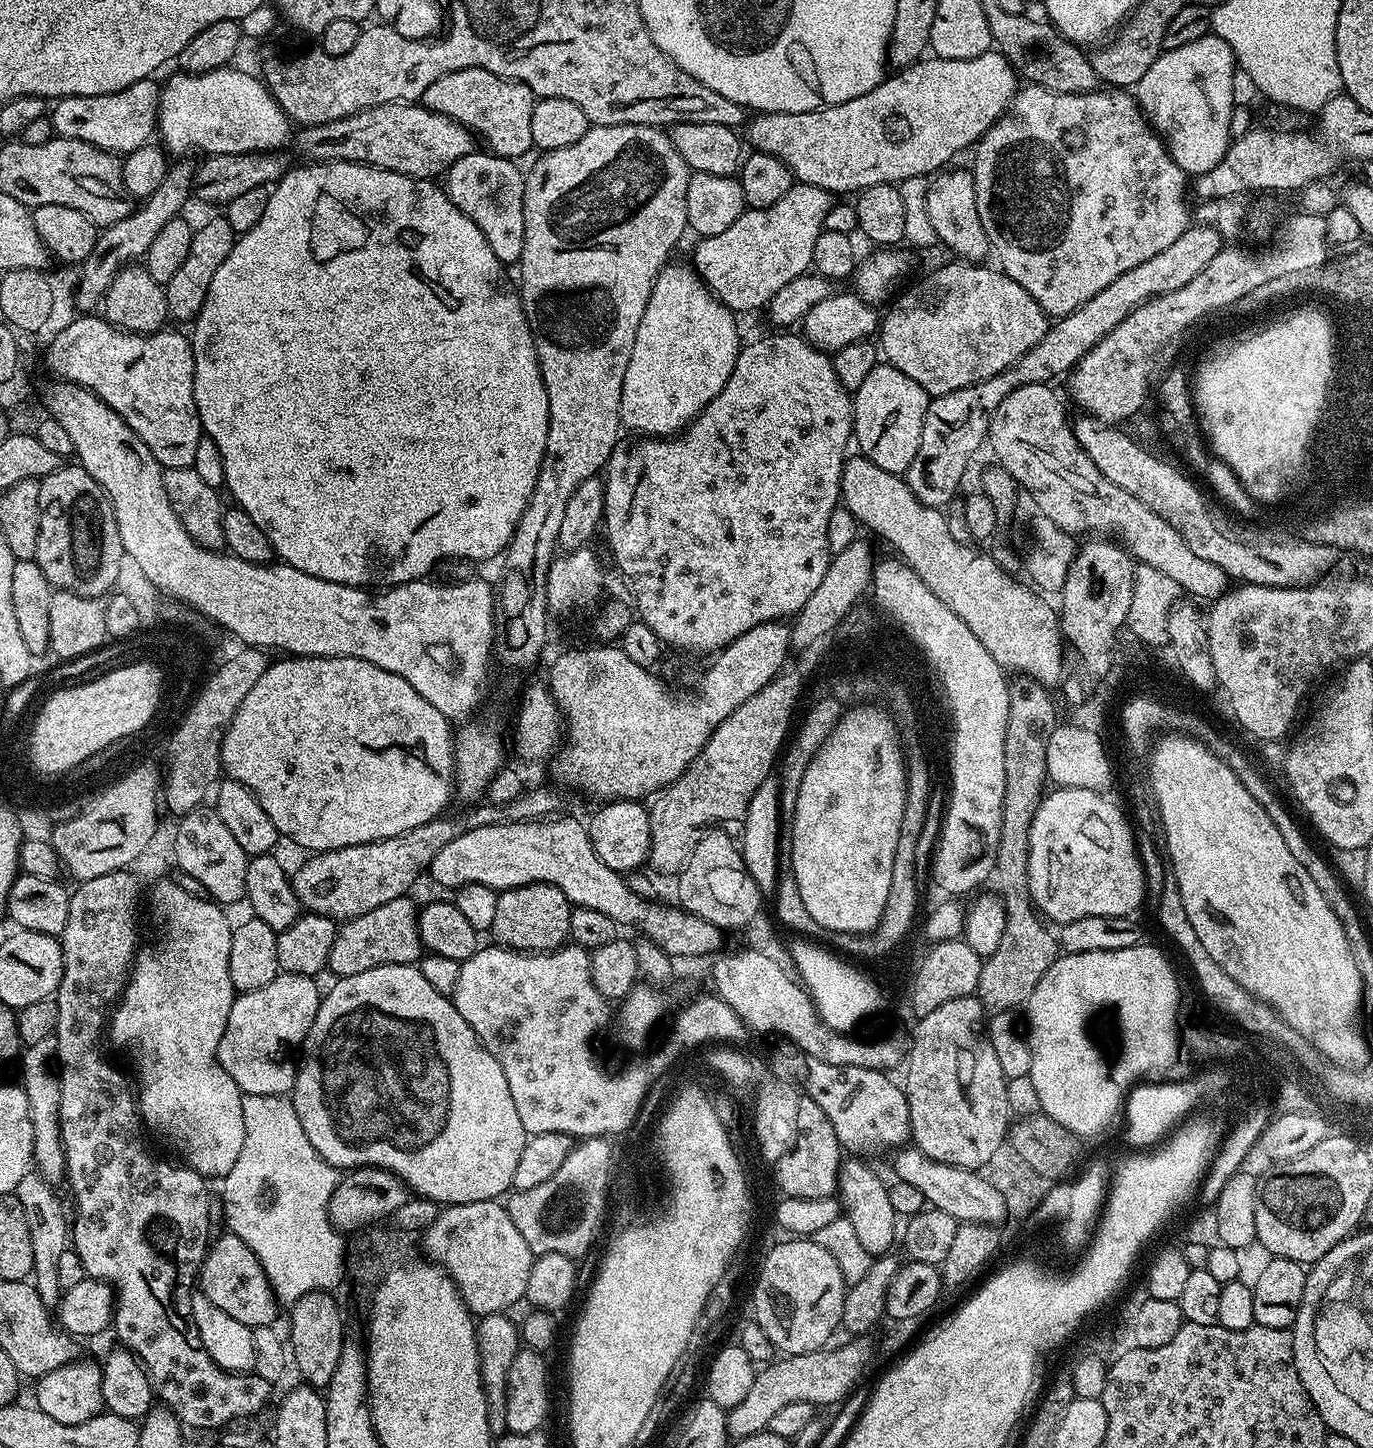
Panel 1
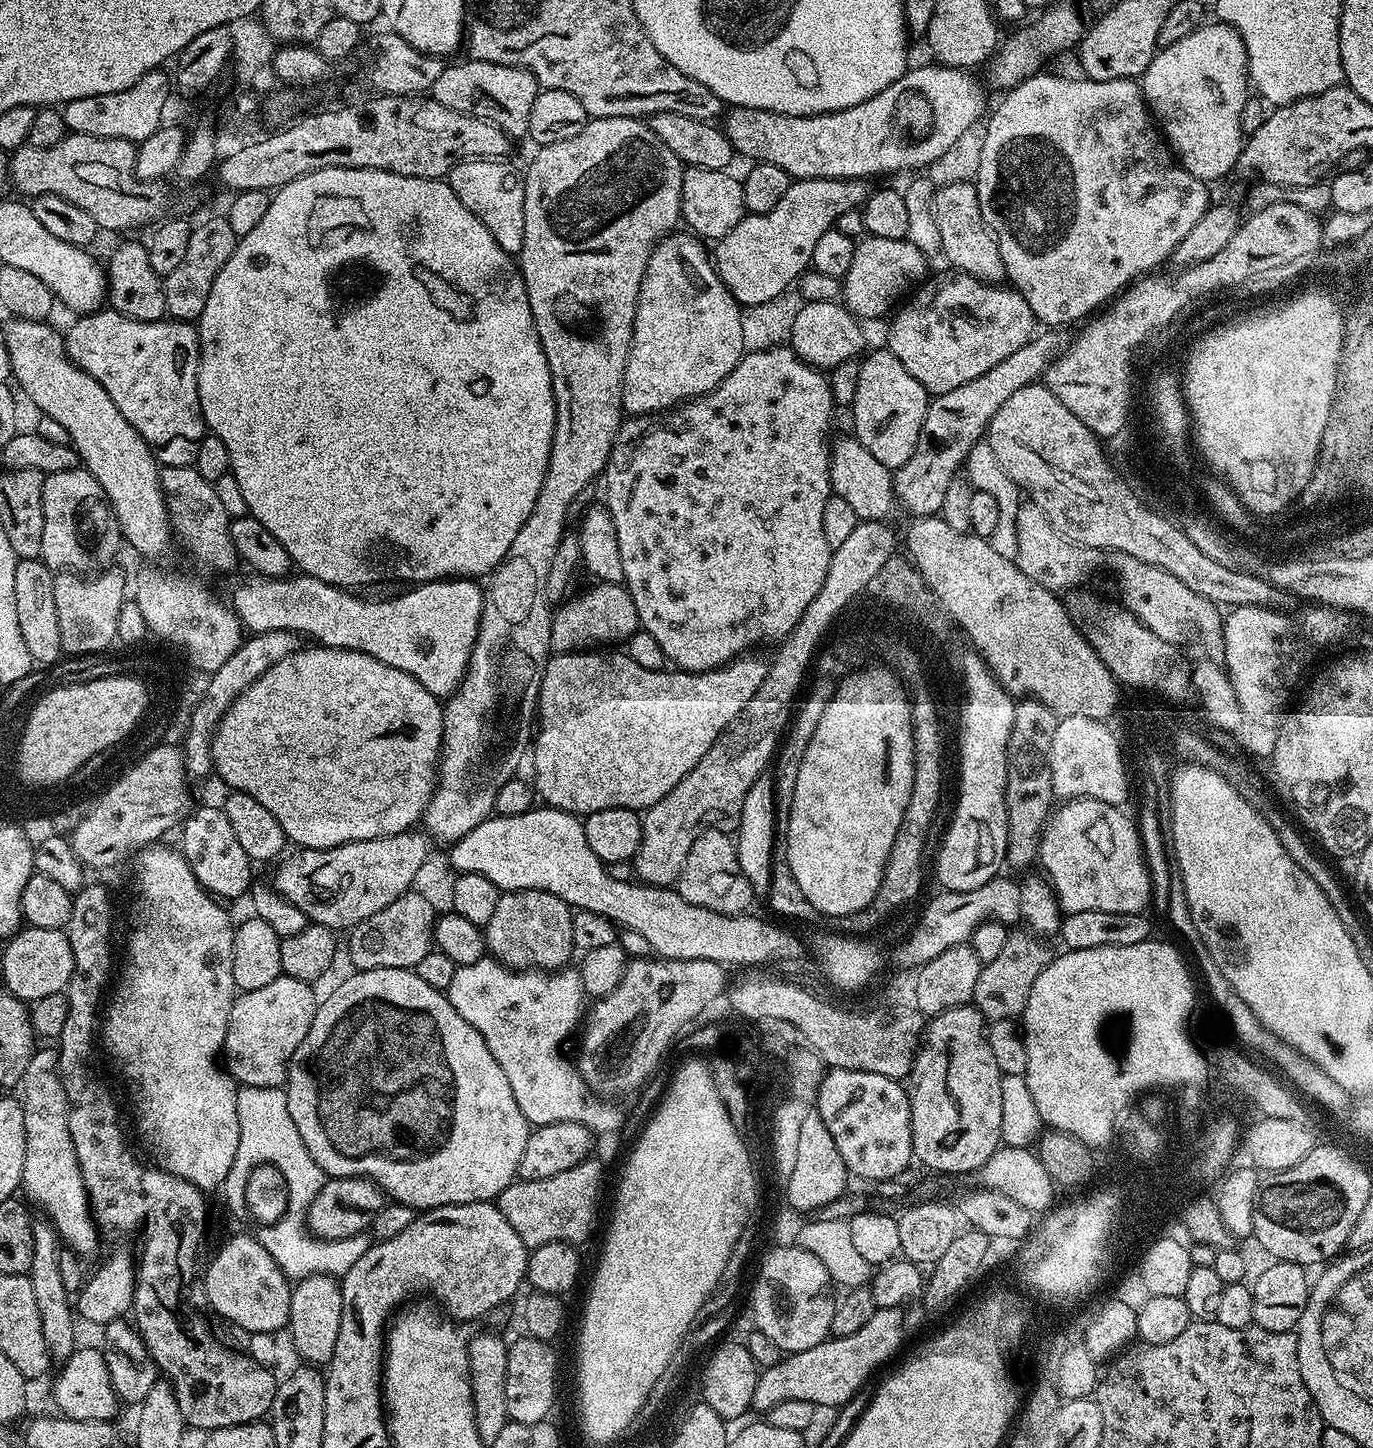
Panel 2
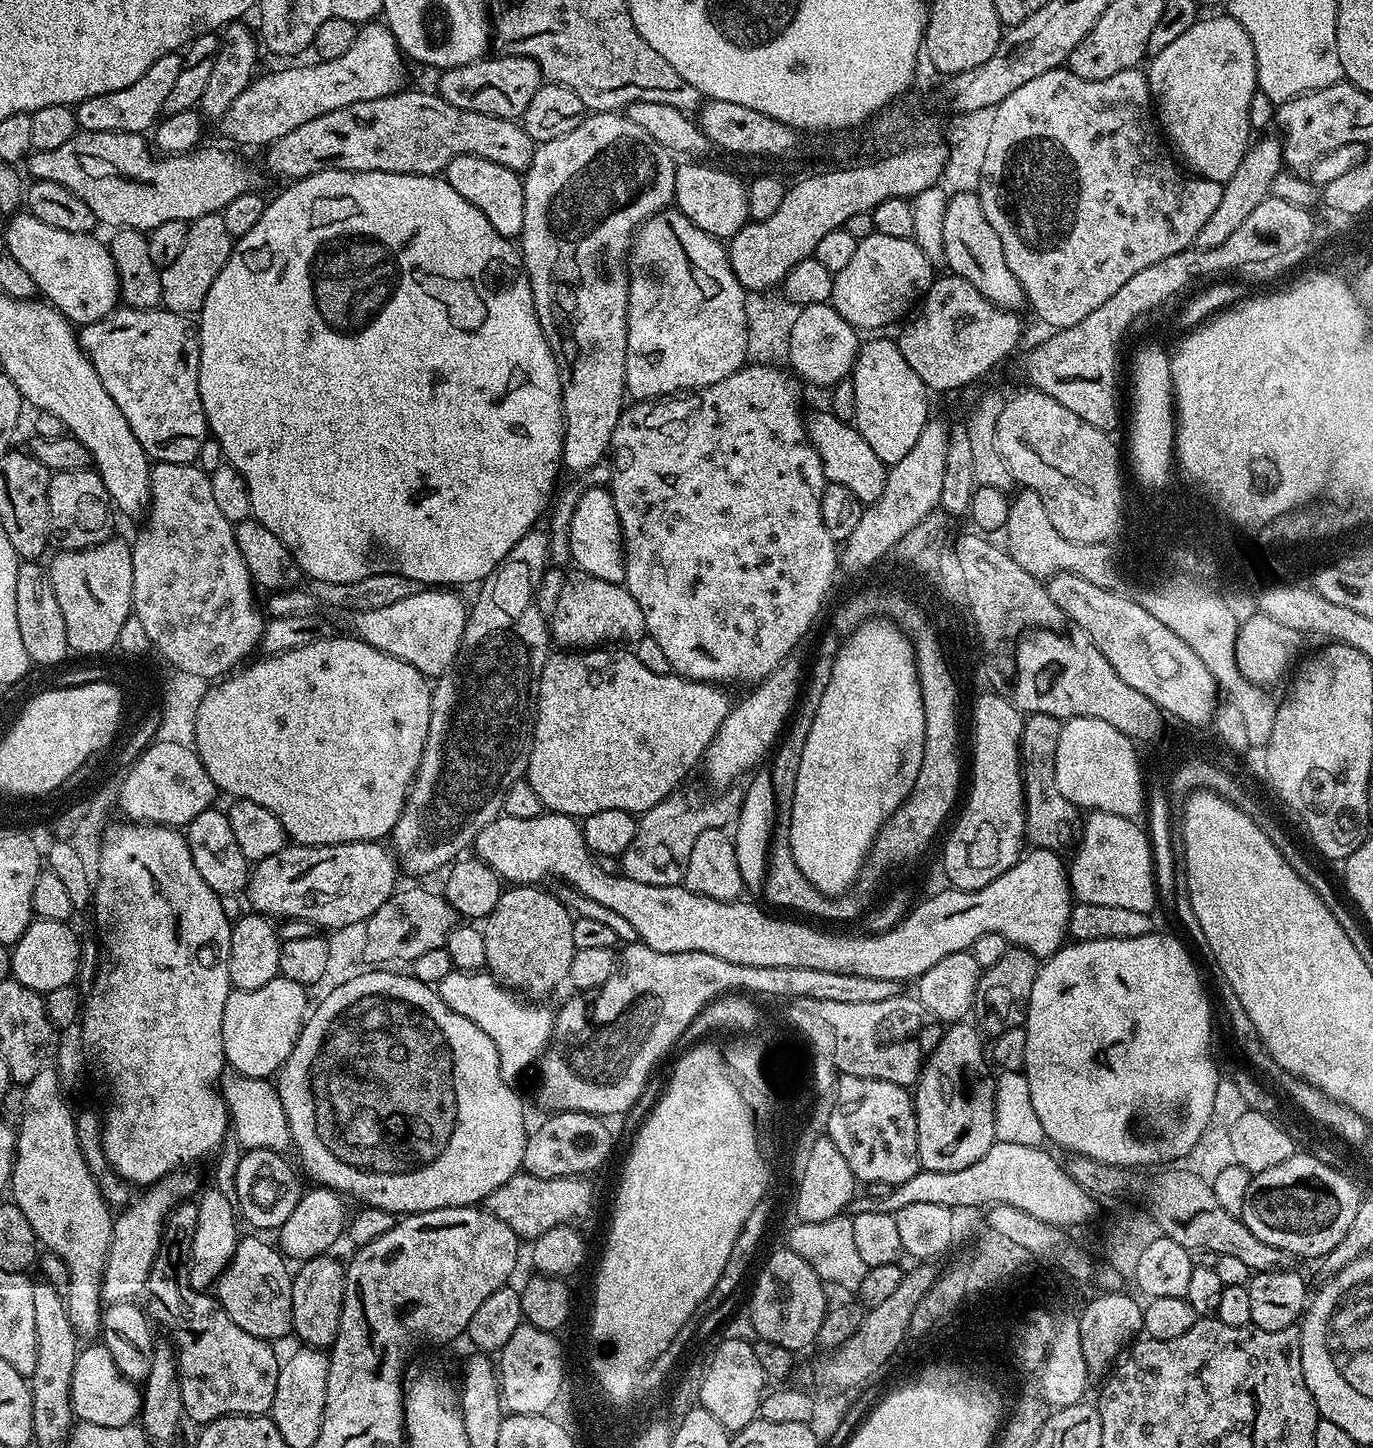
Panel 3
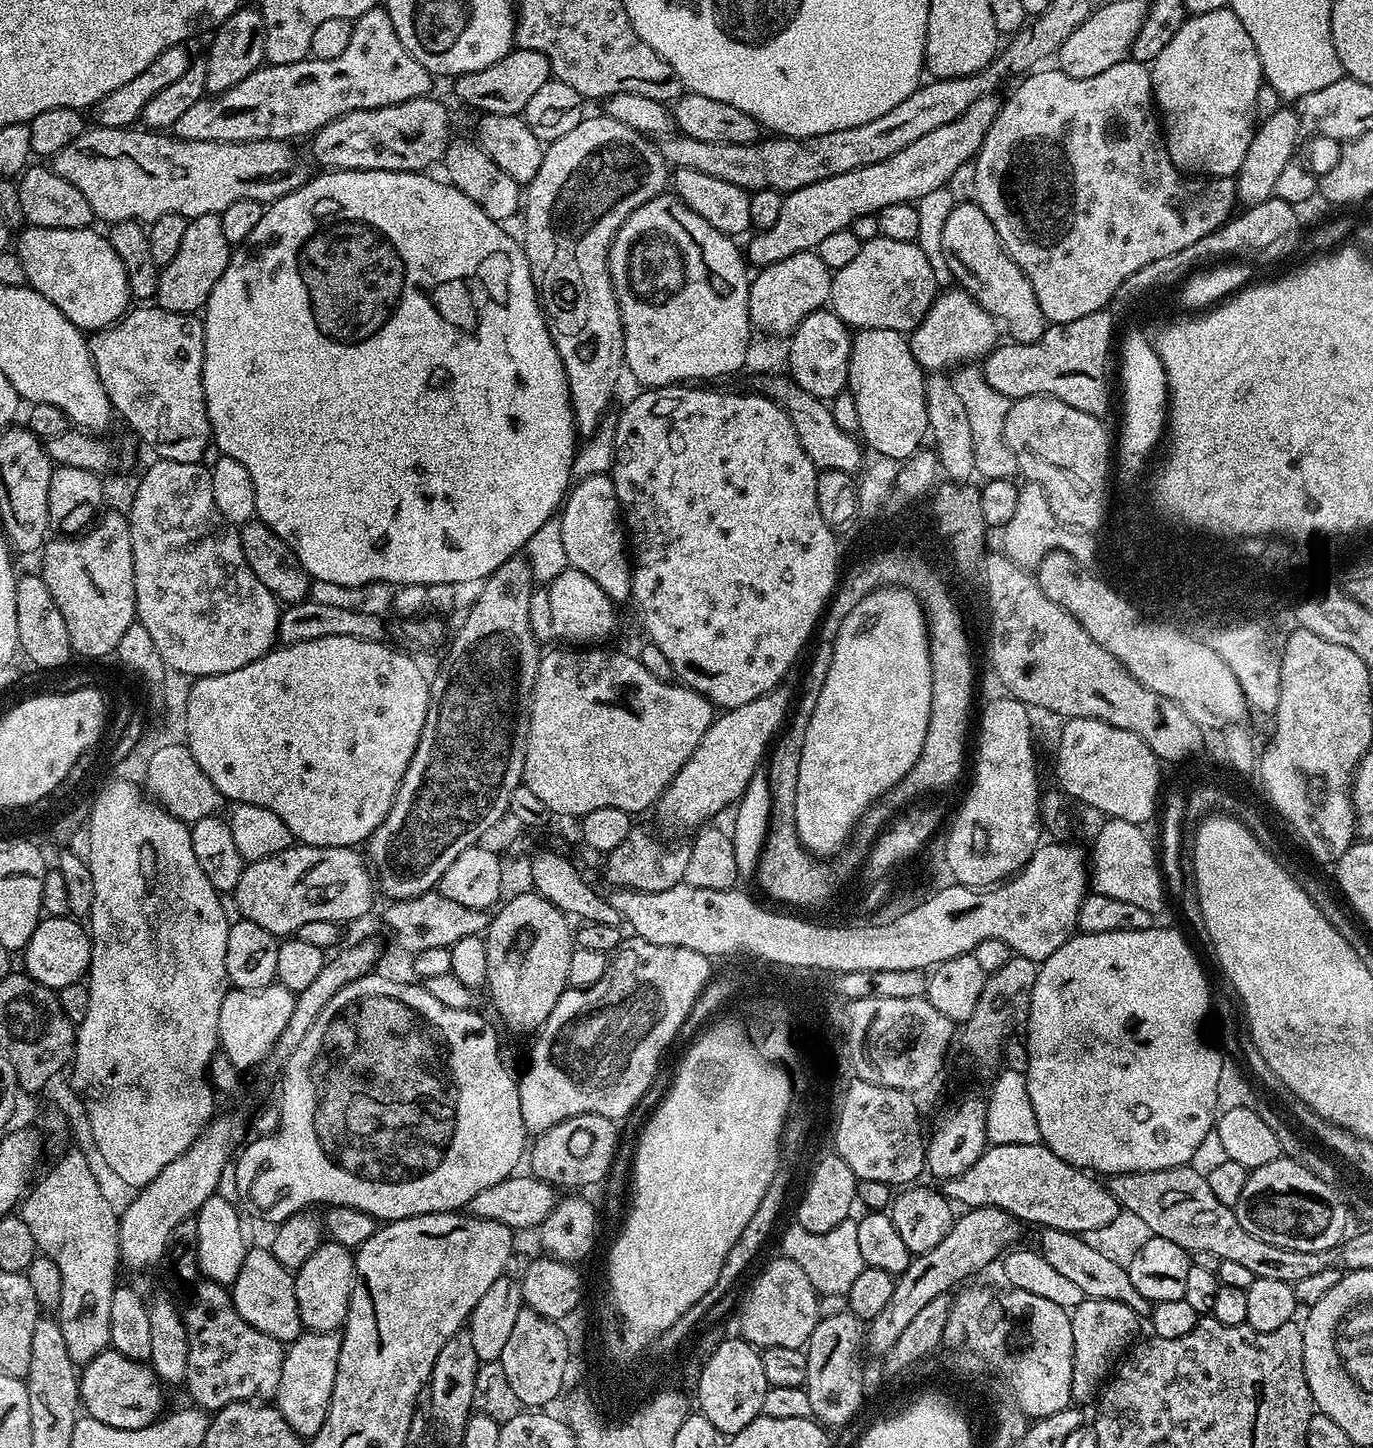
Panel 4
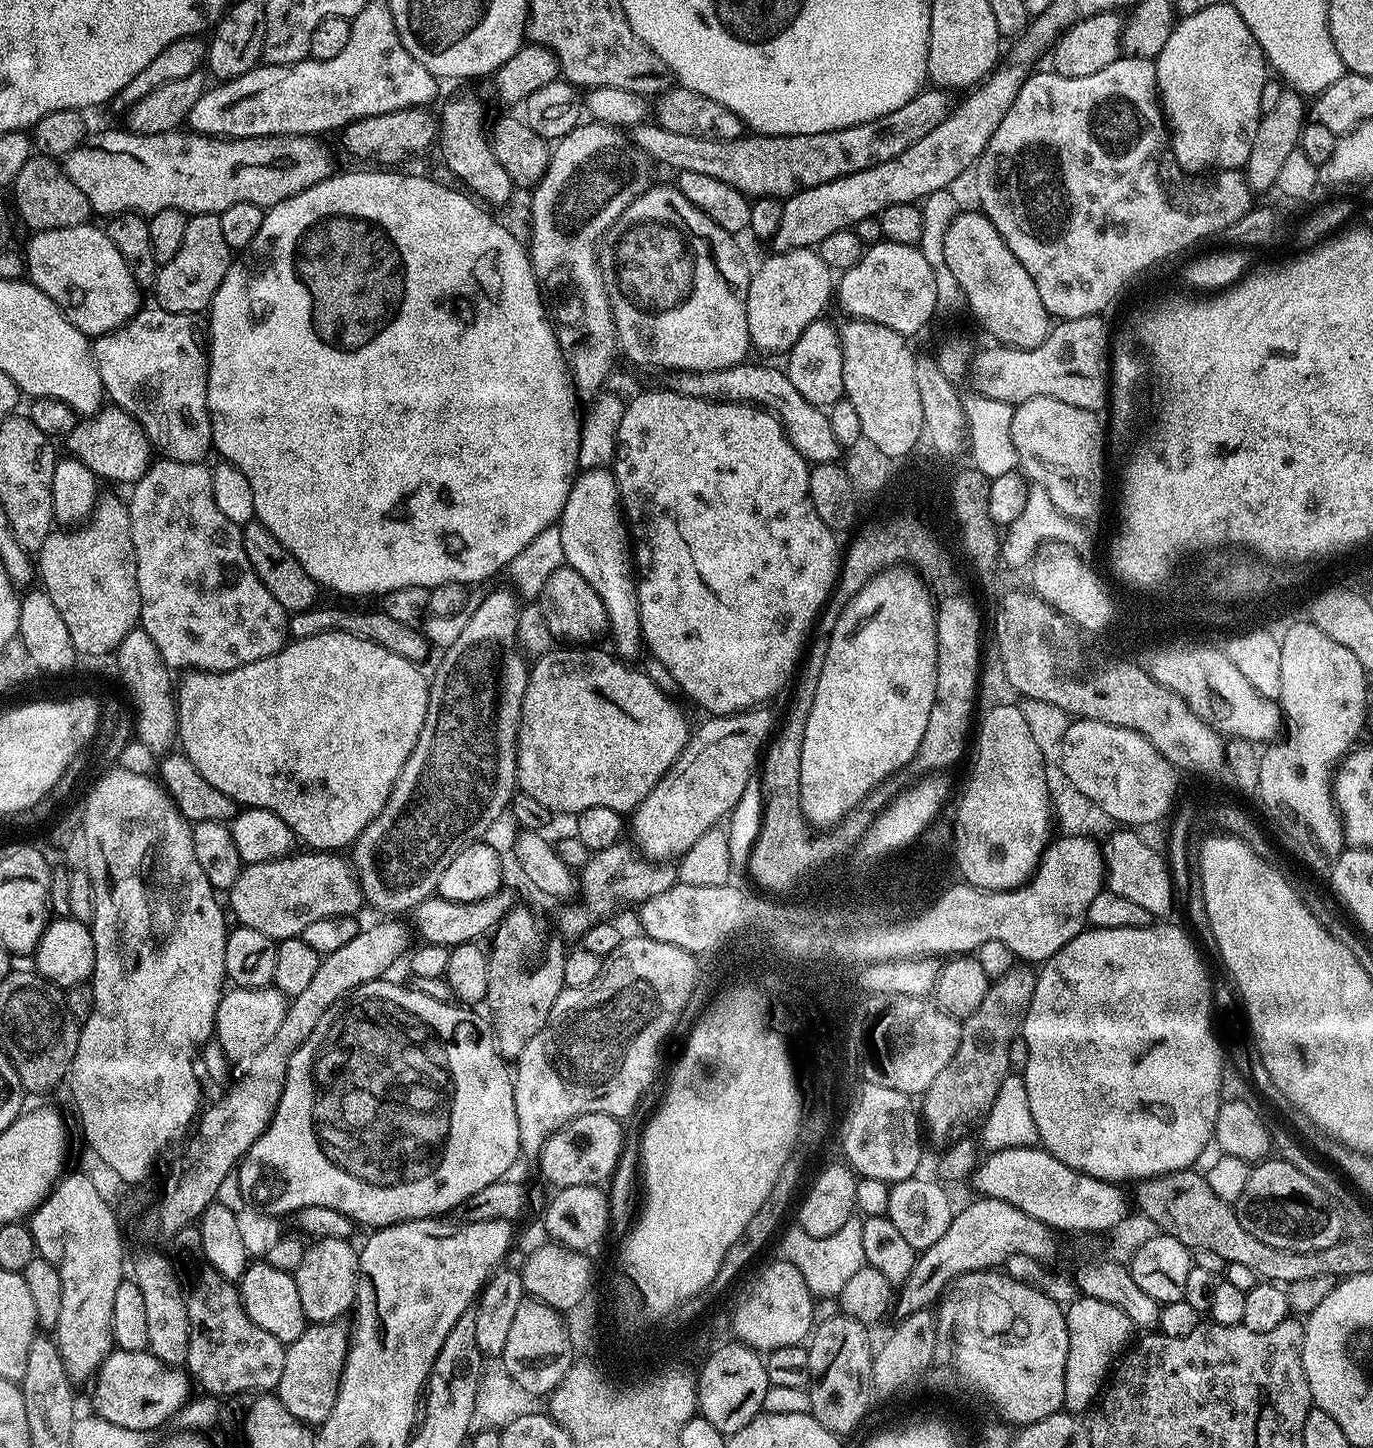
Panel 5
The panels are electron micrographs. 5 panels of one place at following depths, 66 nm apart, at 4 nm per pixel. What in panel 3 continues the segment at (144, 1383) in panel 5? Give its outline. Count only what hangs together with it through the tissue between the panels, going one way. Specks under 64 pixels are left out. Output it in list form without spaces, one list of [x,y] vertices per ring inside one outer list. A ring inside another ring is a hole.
[[[96,1342],[89,1348],[81,1347],[77,1351],[74,1362],[74,1378],[72,1379],[72,1415],[77,1421],[104,1427],[126,1427],[139,1417],[141,1399],[142,1392],[137,1381],[129,1380],[123,1372],[118,1370],[118,1366],[114,1366],[114,1358],[105,1344]]]

